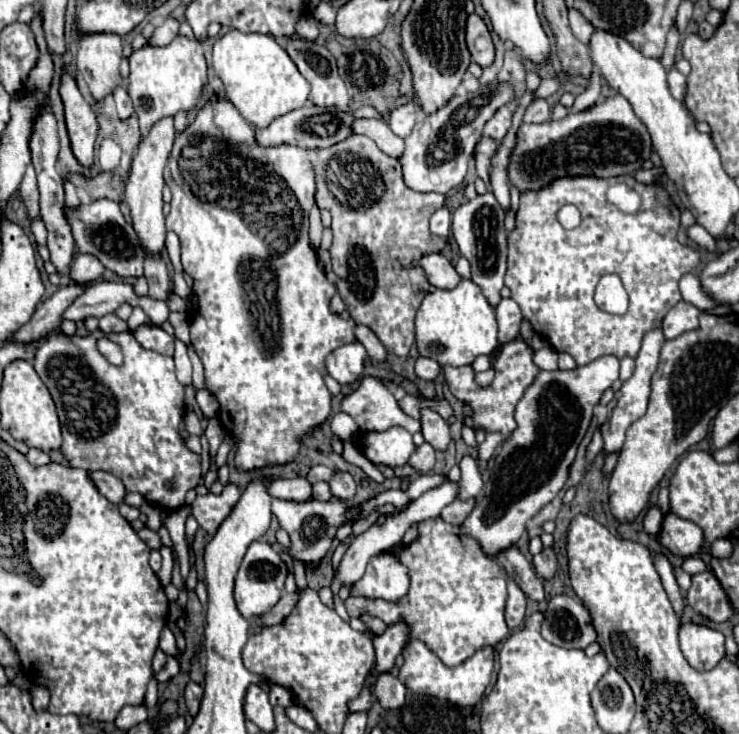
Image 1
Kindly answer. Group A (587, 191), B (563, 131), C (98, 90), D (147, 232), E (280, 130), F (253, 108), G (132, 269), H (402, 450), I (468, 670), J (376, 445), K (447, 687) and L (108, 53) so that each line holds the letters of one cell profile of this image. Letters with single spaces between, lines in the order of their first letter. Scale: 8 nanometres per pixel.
A
B
C L
D
E
F
G
H J
I K

